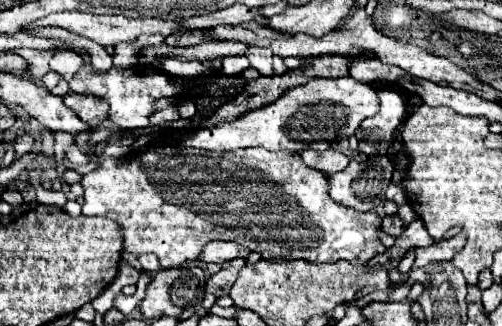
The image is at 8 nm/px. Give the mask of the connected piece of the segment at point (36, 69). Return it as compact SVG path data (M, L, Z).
M18 50L18 54L30 62L30 68L28 68L30 78L40 80L50 70L48 62L52 58L52 52L46 52L46 56L38 56L38 50Z

